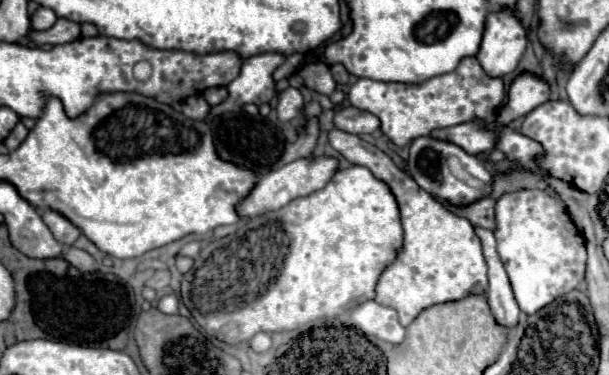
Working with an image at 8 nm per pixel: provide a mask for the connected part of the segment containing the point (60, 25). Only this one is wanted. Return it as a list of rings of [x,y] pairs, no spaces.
[[[59,18],[55,22],[53,28],[49,30],[43,30],[43,32],[37,32],[37,30],[31,30],[27,34],[27,38],[35,44],[35,46],[43,46],[43,44],[67,44],[67,42],[73,42],[81,36],[81,30],[79,30],[79,24],[77,22],[71,22],[71,20],[65,20],[65,18]]]

